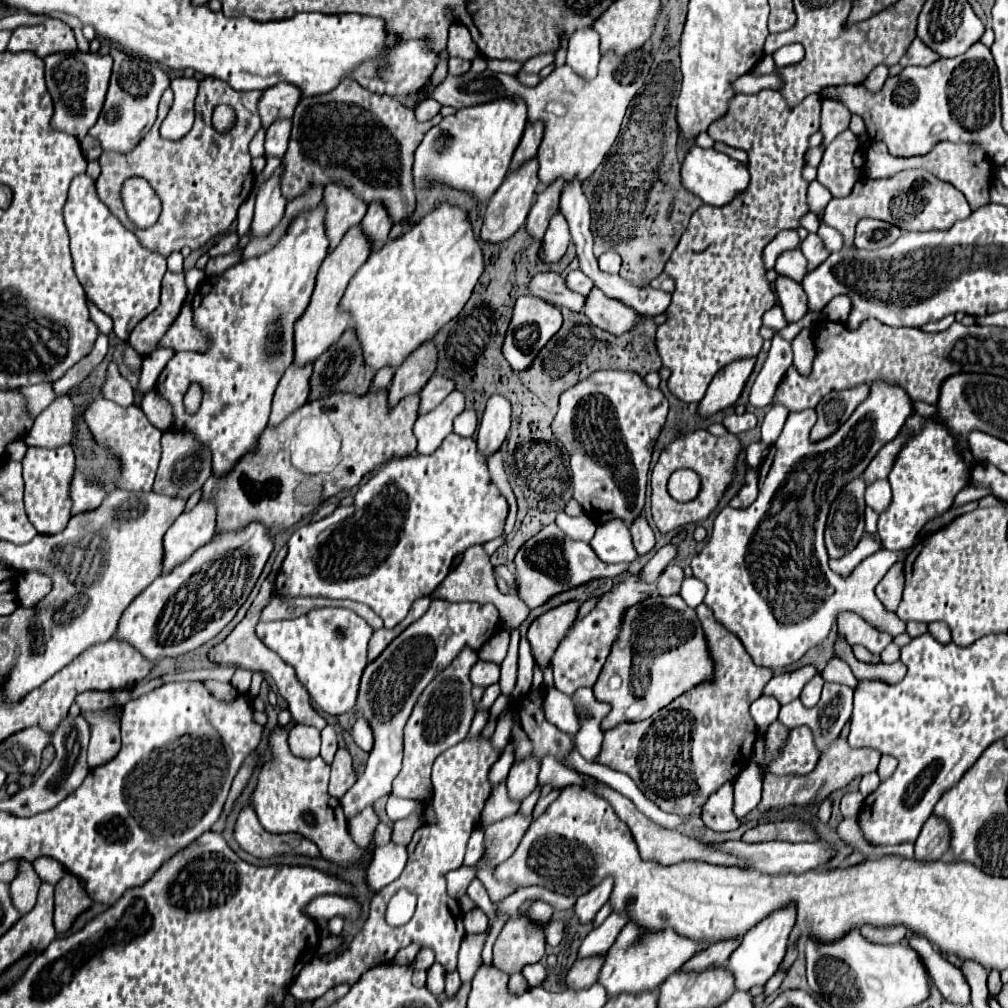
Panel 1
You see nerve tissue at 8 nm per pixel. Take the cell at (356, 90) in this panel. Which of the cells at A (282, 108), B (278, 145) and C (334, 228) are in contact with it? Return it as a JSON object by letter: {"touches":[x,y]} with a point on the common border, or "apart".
{"A":{"touches":[295,107]},"B":{"touches":[288,138]},"C":{"touches":[347,189]}}

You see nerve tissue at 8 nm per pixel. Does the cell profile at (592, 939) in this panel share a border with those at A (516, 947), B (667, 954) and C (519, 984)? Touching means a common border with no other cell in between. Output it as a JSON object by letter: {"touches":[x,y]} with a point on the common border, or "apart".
{"A":"apart","B":{"touches":[615,939]},"C":"apart"}

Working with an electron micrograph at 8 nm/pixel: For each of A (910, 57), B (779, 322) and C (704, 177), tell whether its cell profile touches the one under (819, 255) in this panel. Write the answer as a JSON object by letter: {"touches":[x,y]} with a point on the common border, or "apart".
{"A":"apart","B":"apart","C":"apart"}

